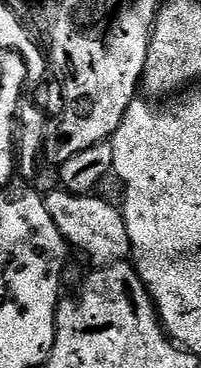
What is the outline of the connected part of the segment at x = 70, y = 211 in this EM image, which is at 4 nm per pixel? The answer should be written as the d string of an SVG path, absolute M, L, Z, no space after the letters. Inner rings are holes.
M57 190L44 196L46 208L49 209L49 215L57 225L64 239L75 250L81 253L82 257L91 265L92 268L107 267L111 263L124 262L131 251L131 242L128 239L128 227L125 225L122 210L109 205L104 199L97 195L72 195L65 190Z

